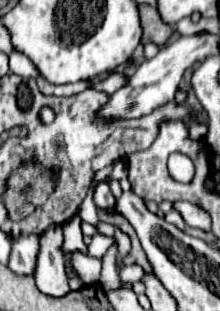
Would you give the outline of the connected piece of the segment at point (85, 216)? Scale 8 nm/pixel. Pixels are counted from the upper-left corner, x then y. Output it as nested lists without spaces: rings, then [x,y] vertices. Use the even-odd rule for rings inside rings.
[[[91,186],[91,190],[87,192],[87,196],[85,196],[85,200],[83,200],[83,204],[79,206],[79,216],[81,216],[81,220],[83,222],[89,222],[89,224],[93,224],[93,226],[97,226],[99,224],[99,218],[97,218],[97,206],[95,206],[95,202],[93,202],[93,186]]]

